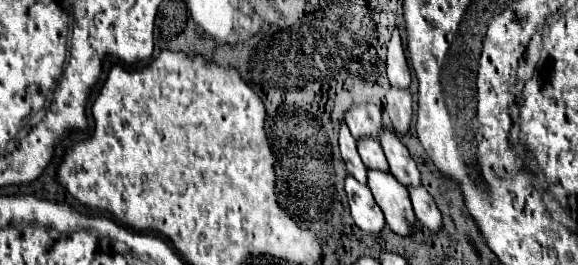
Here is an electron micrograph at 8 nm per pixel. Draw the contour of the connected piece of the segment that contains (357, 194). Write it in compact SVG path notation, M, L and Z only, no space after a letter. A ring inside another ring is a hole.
M346 178L346 194L352 218L356 226L360 226L366 234L378 234L386 226L384 214L380 206L374 202L374 196L370 194L370 188L360 184L356 178Z

